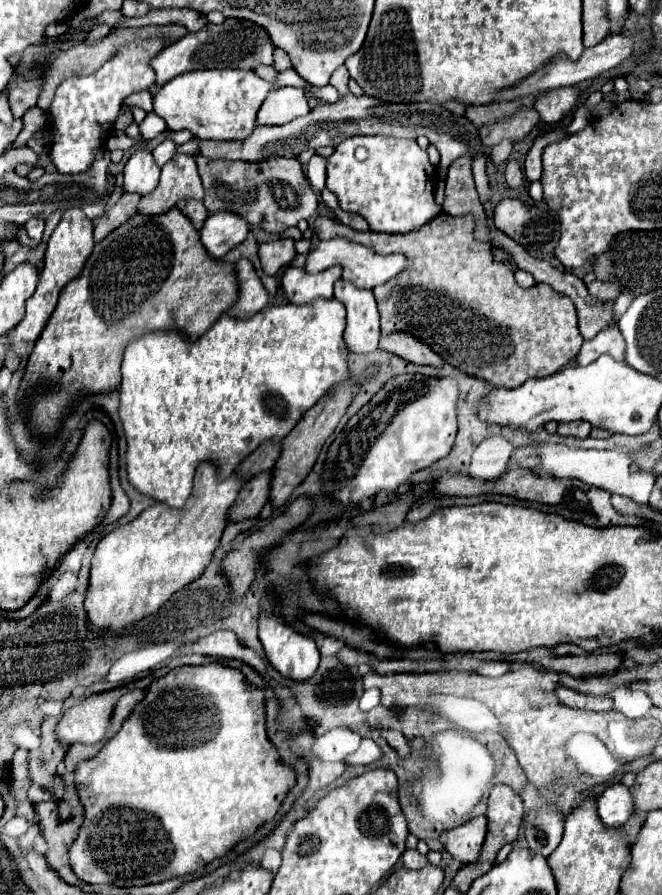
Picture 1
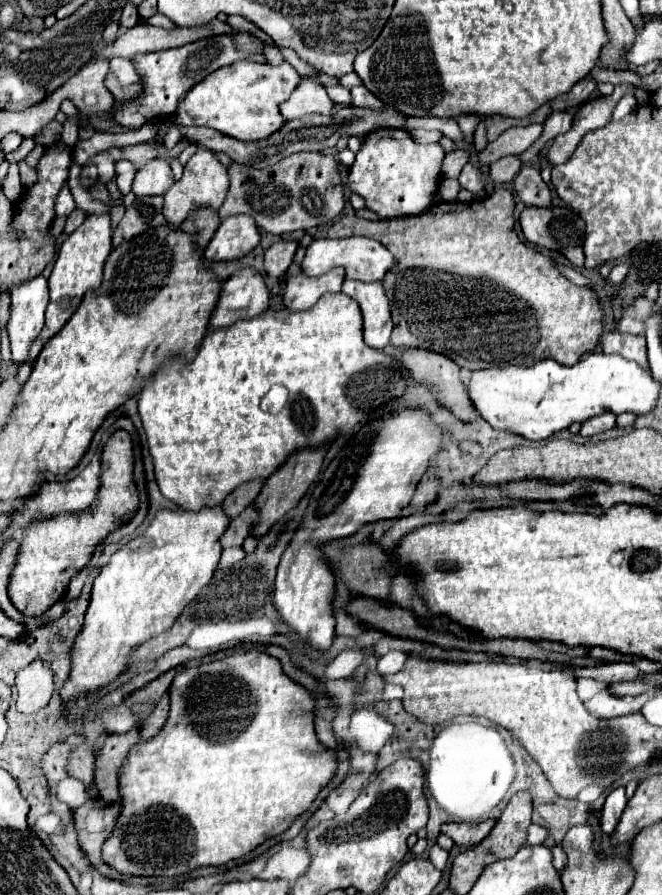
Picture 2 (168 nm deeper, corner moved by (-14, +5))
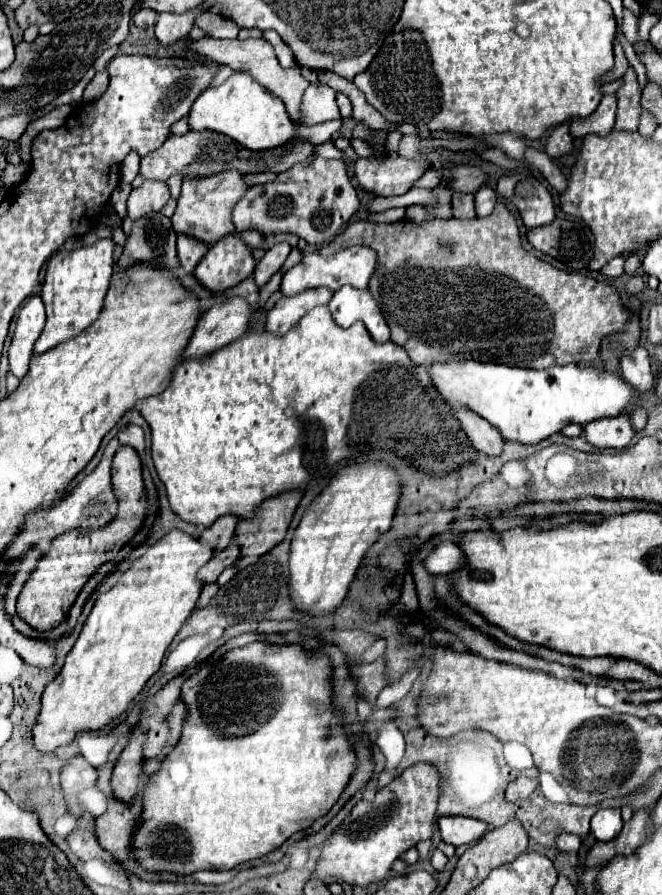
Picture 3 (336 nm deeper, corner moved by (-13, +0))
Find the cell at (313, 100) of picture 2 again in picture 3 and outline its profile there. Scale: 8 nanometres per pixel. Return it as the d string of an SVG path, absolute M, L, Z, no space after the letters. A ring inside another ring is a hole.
M309 85L303 97L303 119L301 125L317 125L331 119L339 119L339 107L335 103L337 91L329 85Z

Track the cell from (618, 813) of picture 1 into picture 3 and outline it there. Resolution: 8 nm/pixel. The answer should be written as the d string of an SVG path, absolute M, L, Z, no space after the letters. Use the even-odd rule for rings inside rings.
M599 809L591 819L591 831L597 841L611 841L621 833L623 819L619 809Z

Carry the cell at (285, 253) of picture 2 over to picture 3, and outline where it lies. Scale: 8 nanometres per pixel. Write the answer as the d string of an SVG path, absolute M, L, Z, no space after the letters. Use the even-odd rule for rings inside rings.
M277 243L275 247L271 247L263 255L263 259L255 265L255 273L253 273L253 279L259 287L263 287L281 269L281 265L285 263L289 251L291 251L289 243Z

